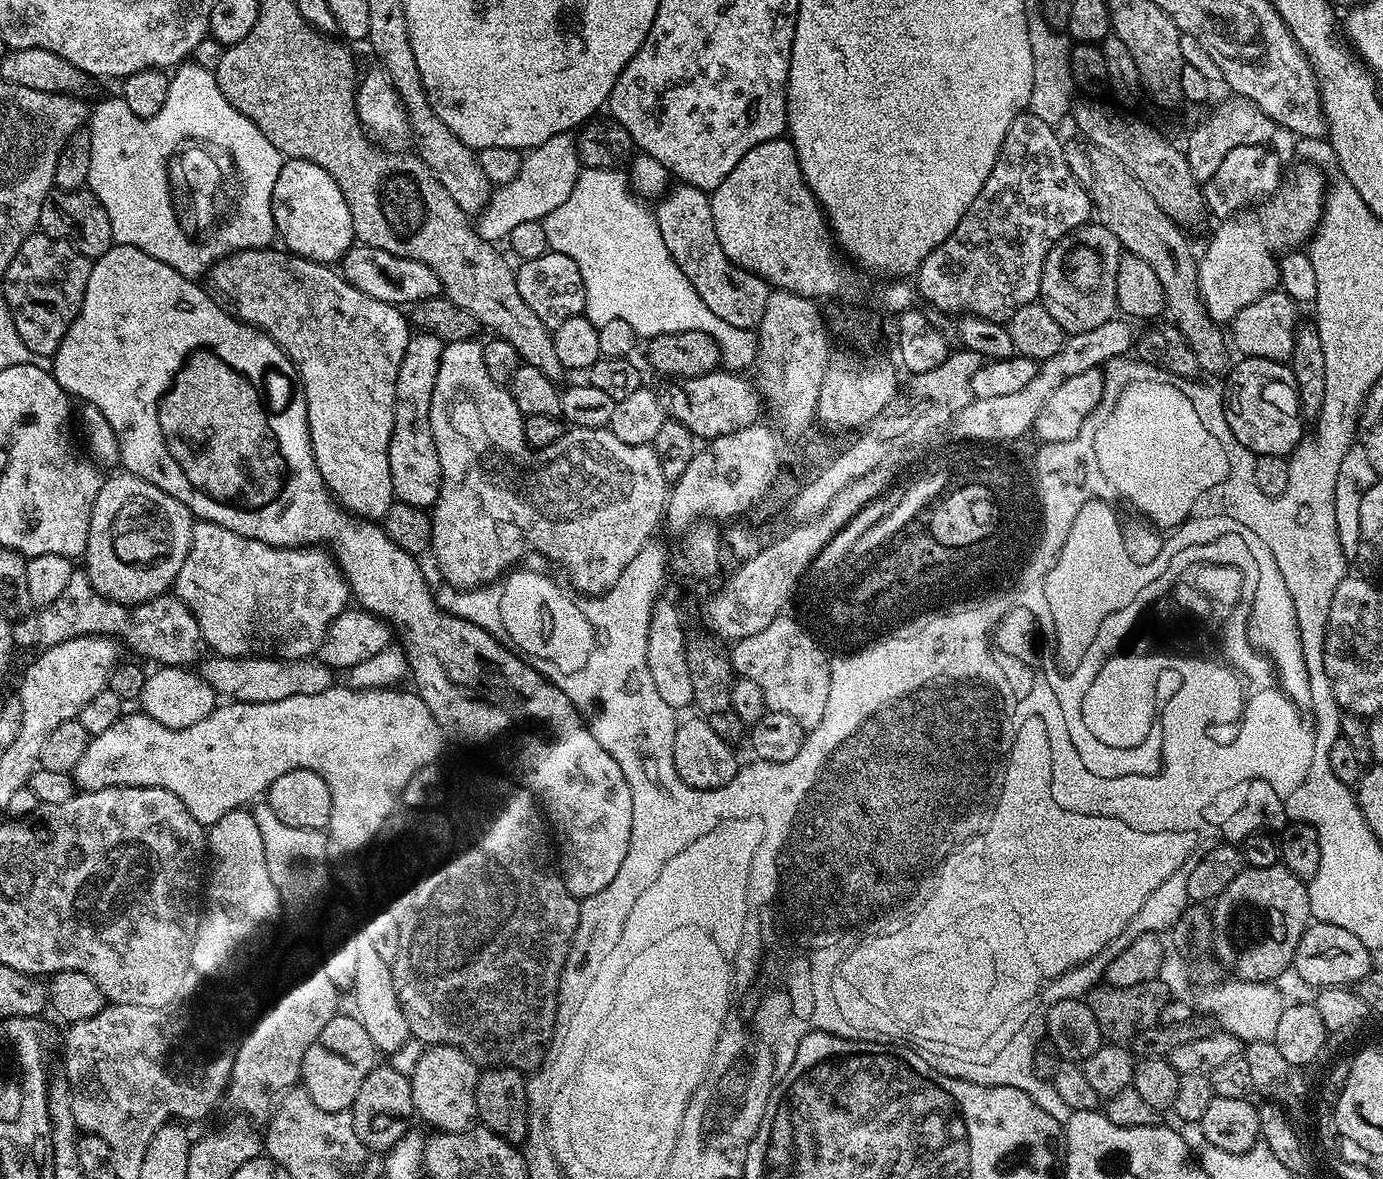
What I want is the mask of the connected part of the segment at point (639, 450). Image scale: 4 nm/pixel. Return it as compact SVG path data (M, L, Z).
M479 339L445 344L438 366L438 378L434 382L434 398L430 402L430 426L440 463L440 493L430 509L432 518L430 556L436 559L436 564L444 575L443 583L452 584L456 588L470 589L486 585L495 581L501 574L507 573L519 556L524 556L527 552L537 552L540 556L549 556L550 559L557 560L568 571L568 576L578 591L585 592L588 596L603 597L608 589L614 586L614 582L618 582L622 570L630 566L630 558L634 558L634 554L638 554L638 550L642 550L644 545L655 537L652 535L655 534L660 519L666 516L670 481L662 474L662 462L658 462L658 454L652 449L651 444L630 446L614 438L614 434L608 428L569 427L552 445L533 450L524 437L524 420L524 413L518 410L507 387L494 382L494 378L486 374L484 346Z

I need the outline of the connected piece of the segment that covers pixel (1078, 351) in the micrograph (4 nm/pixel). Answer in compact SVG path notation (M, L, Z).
M1113 318L1102 322L1102 326L1094 326L1094 330L1077 332L1069 335L1064 341L1062 350L1054 354L1054 358L1043 361L1037 367L1034 378L1023 390L1014 394L1006 394L999 398L973 398L966 407L962 409L959 418L959 433L977 437L996 437L1019 435L1027 437L1036 427L1036 419L1042 411L1042 405L1066 378L1074 378L1074 374L1082 374L1086 370L1094 370L1108 363L1109 360L1118 360L1127 357L1134 348L1134 337L1132 338L1133 325L1124 318Z

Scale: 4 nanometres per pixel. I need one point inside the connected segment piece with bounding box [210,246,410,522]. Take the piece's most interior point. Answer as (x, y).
(346, 347)

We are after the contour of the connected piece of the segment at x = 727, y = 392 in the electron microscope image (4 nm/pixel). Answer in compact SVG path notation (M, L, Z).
M717 370L710 374L702 374L698 378L669 383L668 393L663 393L662 396L665 413L671 419L682 422L682 426L686 426L692 431L693 436L704 442L718 438L722 434L734 434L734 430L742 430L761 419L759 408L759 404L762 404L761 397L758 395L753 381L751 379L743 380L744 378L743 375L734 372Z

